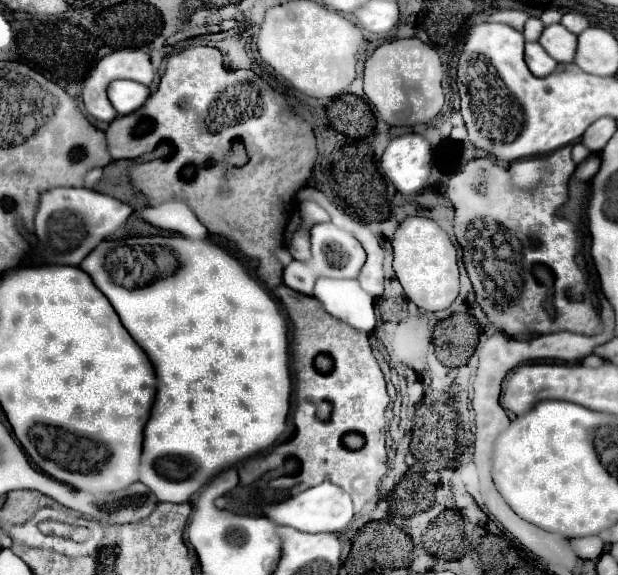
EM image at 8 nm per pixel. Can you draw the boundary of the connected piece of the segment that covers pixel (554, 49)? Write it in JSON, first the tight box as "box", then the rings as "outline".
{"box":[539,24,577,62],"outline":[[[561,24],[547,26],[539,38],[539,44],[547,50],[547,54],[557,62],[573,62],[577,50],[577,36],[565,30]]]}

